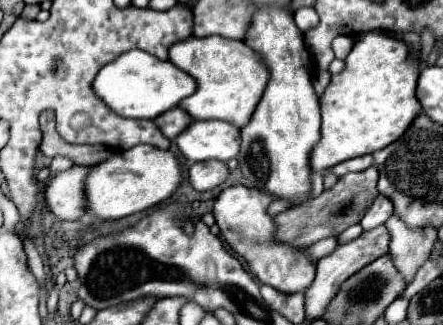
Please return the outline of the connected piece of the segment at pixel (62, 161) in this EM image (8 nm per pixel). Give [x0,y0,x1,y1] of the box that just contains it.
[49,156,75,178]

